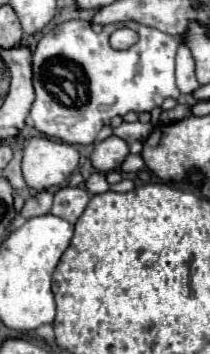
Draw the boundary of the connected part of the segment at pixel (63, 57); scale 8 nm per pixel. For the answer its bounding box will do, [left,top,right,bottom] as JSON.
[32,20,180,144]

